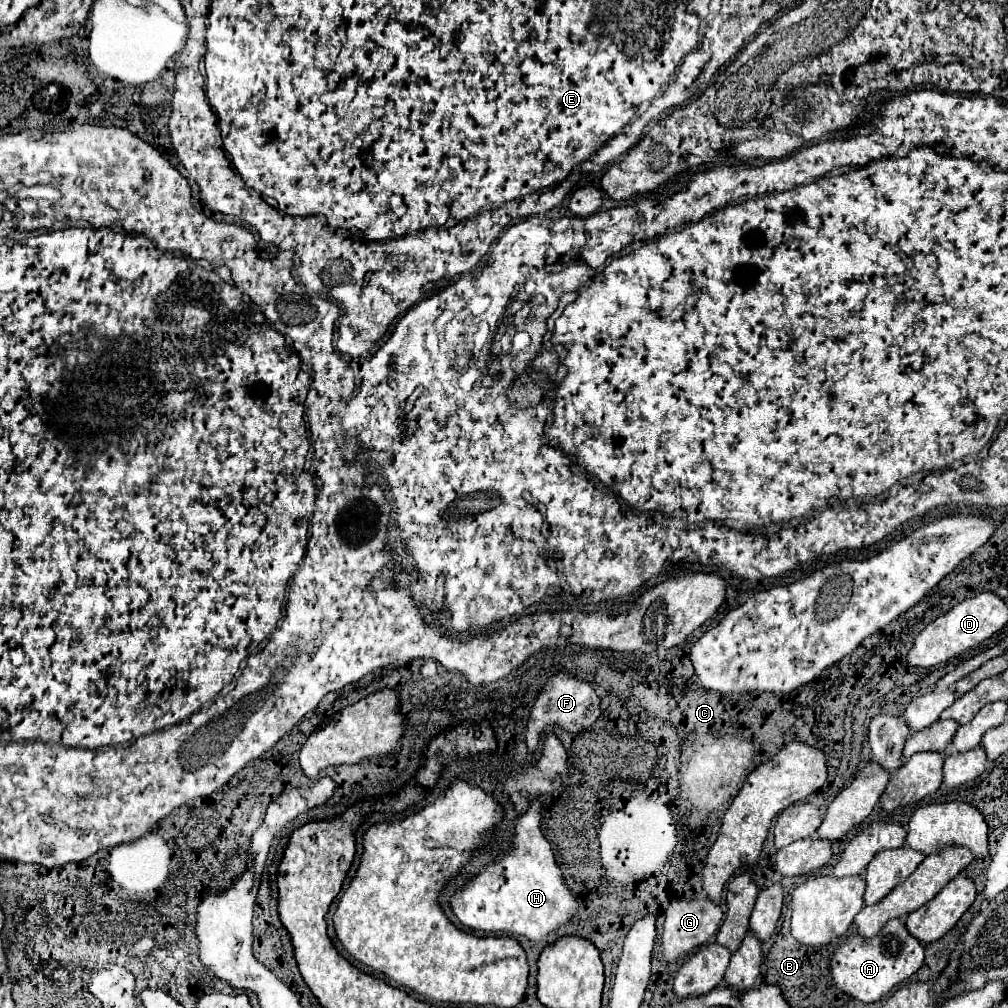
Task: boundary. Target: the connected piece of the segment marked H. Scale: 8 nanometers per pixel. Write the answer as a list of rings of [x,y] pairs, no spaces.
[[[533,799],[529,811],[519,817],[515,831],[513,851],[501,861],[483,867],[461,893],[451,897],[451,907],[457,919],[471,929],[523,935],[537,943],[565,927],[577,915],[579,903],[561,875],[553,845],[541,831],[541,803],[537,799]]]

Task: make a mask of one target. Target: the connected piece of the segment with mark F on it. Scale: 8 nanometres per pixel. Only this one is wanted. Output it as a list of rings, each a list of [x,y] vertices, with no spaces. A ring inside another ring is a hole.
[[[559,673],[555,677],[551,677],[551,681],[545,685],[543,693],[537,697],[533,709],[531,709],[531,717],[529,717],[529,723],[527,723],[527,747],[531,753],[535,753],[539,741],[541,741],[541,735],[545,733],[547,727],[561,727],[569,733],[581,733],[583,729],[589,729],[601,715],[601,709],[599,709],[599,697],[597,693],[591,689],[589,683],[581,683],[579,679],[571,677],[571,675],[565,675],[565,673]]]

